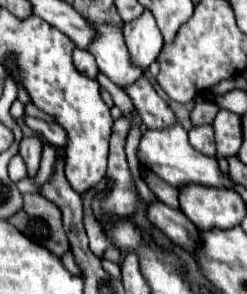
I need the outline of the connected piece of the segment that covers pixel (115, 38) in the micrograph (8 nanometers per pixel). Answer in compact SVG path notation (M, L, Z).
M94 25L98 37L88 47L88 51L96 57L98 69L106 73L106 77L118 87L126 89L128 83L134 83L144 71L138 71L134 63L130 63L130 53L126 51L126 43L122 31L112 25Z

